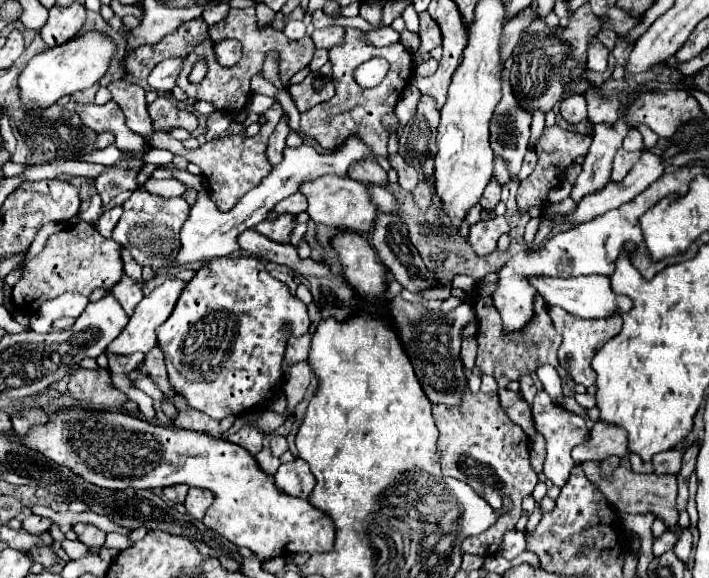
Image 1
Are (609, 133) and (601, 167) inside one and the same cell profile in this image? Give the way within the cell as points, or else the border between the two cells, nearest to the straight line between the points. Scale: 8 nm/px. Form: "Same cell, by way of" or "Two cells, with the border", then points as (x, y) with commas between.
Same cell, by way of (605, 160)

